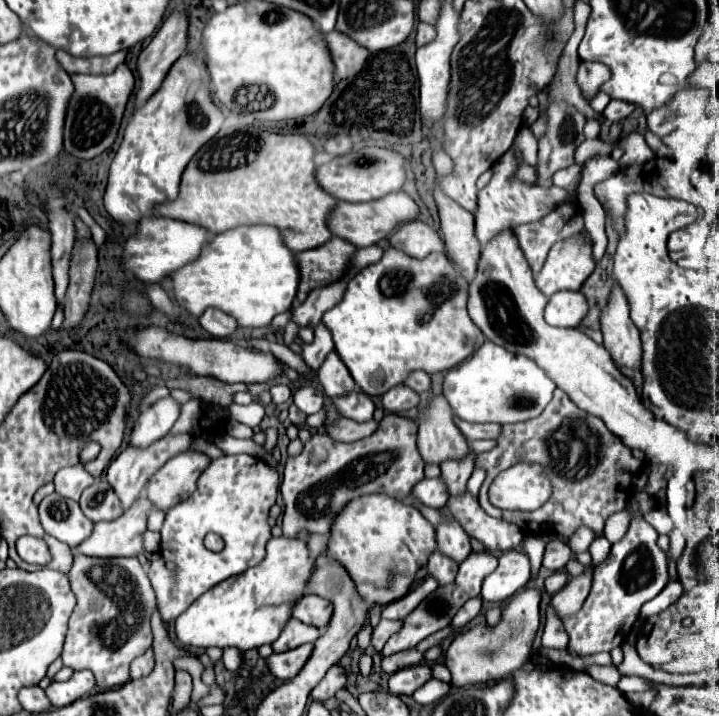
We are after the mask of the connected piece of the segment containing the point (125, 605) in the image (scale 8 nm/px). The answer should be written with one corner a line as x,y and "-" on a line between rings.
75,554
69,572
77,606
69,620
63,646
63,664
73,670
91,670
99,690
129,682
129,664
151,648
151,614
157,610
155,592
137,558
91,558

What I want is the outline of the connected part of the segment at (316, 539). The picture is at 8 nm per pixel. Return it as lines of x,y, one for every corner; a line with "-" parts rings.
309,534
307,543
309,548
309,556
313,562
313,570
315,570
317,567
317,558
323,552
325,544
327,544
327,536
323,536
323,534

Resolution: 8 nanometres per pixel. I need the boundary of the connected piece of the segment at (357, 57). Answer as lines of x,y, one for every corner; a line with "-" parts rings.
337,30
325,34
325,40
333,54
335,80
353,78
359,74
359,70
363,70
365,60
369,56
369,52
363,46
359,46
355,40
347,38
347,34
341,34

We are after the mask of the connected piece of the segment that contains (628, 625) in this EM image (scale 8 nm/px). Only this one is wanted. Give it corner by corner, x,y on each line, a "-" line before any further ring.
629,500
627,510
639,518
633,518
625,538
613,544
609,558
595,568
591,592
583,608
575,616
563,620
563,626
569,634
567,650
573,654
583,656
583,654
611,652
631,632
633,624
639,618
639,608
647,600
655,598
669,582
667,554
657,546
655,528
649,522
645,522
635,500

